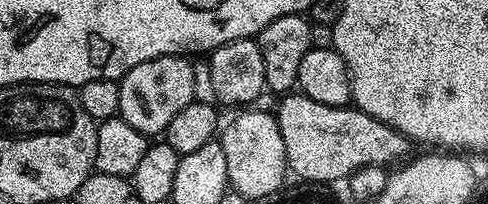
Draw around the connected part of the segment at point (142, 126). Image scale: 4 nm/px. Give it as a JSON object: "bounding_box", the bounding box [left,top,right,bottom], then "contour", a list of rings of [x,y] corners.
{"bounding_box":[118,54,196,136],"contour":[[[177,54],[145,60],[145,64],[137,64],[124,78],[118,79],[118,83],[121,92],[118,117],[133,124],[137,132],[148,136],[162,135],[169,128],[173,116],[196,101],[195,67],[186,57]]]}

